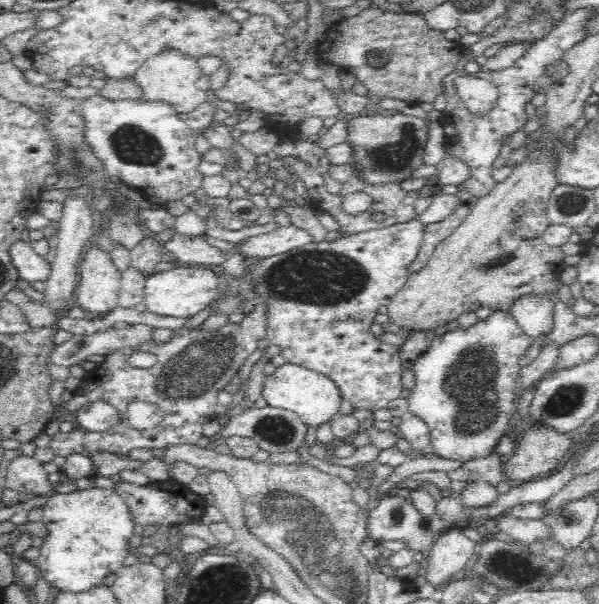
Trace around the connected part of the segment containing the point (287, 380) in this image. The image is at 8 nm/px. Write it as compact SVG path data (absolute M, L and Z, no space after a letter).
M287 363L277 368L271 376L266 378L262 396L270 407L295 412L305 423L305 426L315 426L315 428L329 422L333 416L340 412L339 406L342 400L339 389L331 381L331 378L313 370Z

